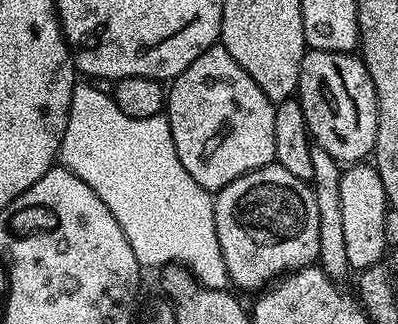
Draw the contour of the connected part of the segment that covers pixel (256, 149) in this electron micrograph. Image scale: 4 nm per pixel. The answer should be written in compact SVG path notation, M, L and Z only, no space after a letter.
M222 46L205 50L169 84L165 119L173 134L177 158L181 158L181 166L189 170L189 178L212 194L229 186L229 182L274 161L274 117L275 104L263 93L261 86L257 86L257 82L253 82L253 78L249 78L249 74L245 74L237 62L233 62L233 54Z

